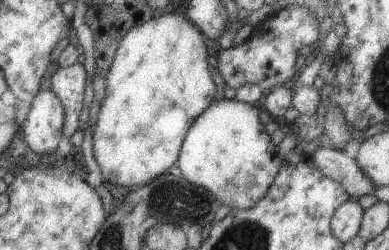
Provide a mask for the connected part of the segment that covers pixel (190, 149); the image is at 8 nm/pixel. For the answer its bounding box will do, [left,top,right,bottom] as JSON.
[177,98,283,210]

